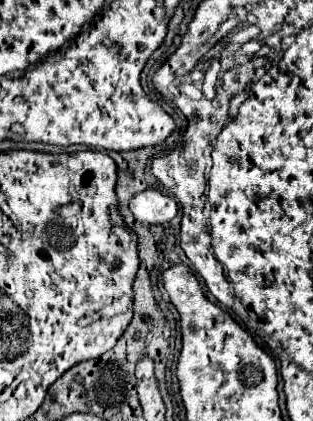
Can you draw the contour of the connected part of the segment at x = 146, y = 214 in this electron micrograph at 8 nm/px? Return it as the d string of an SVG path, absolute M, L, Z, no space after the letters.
M147 188L129 202L129 210L135 220L147 226L167 224L177 216L177 202L159 190Z

